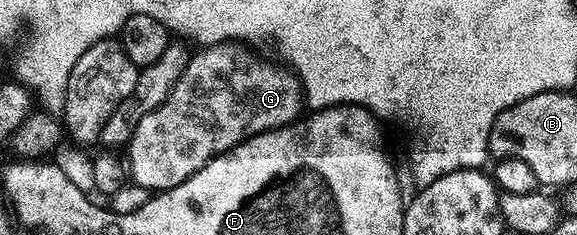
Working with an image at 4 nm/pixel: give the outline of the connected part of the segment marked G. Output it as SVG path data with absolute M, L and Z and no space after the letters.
M234 44L205 46L189 57L170 96L166 96L166 100L158 104L154 112L142 116L138 128L134 128L134 136L126 147L126 174L133 183L149 192L169 190L182 184L182 180L194 176L194 172L203 168L210 159L232 150L239 142L245 142L255 134L286 126L301 117L302 94L299 83L289 71L278 70L266 62L258 62L242 50L245 49Z

